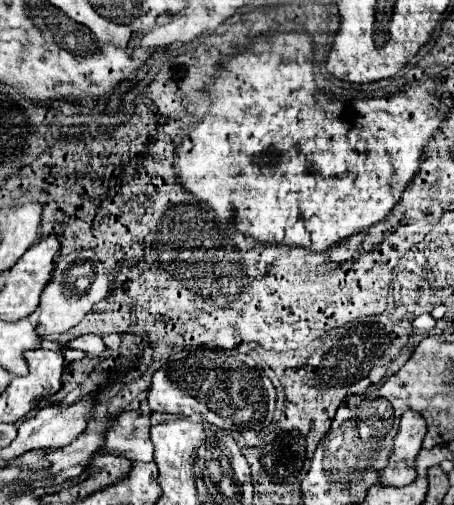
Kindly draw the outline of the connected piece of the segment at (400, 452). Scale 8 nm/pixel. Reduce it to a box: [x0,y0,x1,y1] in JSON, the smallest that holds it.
[378,412,426,486]

